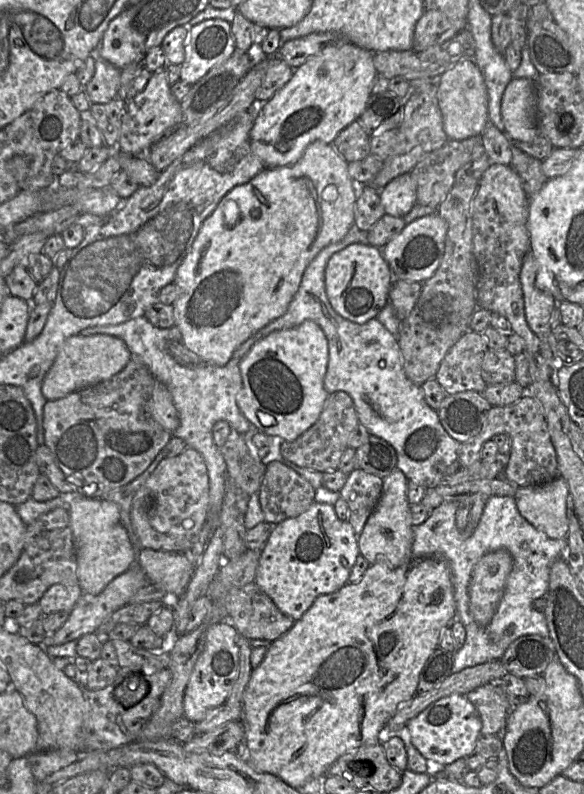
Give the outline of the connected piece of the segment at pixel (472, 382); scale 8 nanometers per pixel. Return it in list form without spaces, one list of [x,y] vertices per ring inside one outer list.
[[[467,330],[448,350],[435,375],[446,394],[485,390],[481,364],[487,349],[482,333]]]

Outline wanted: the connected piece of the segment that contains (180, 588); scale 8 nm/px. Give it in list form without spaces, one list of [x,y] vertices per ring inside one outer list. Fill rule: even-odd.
[[[143,548],[139,566],[149,583],[164,590],[173,599],[185,592],[195,567],[188,553],[173,553]]]

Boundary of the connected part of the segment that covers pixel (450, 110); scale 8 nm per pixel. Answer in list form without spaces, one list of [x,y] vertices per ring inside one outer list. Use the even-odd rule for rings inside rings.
[[[474,59],[457,62],[438,79],[437,98],[443,117],[443,128],[451,140],[481,135],[489,120],[488,94],[484,76]]]

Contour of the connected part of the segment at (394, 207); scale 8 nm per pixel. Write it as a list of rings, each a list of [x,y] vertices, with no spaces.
[[[410,172],[392,179],[379,191],[385,213],[403,217],[416,204],[416,186]]]

